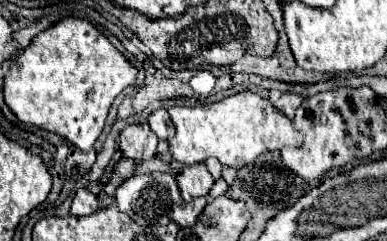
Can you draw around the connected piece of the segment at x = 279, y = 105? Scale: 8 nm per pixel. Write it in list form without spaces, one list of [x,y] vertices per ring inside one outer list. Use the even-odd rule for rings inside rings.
[[[285,92],[285,94],[281,94],[281,98],[275,102],[275,108],[281,110],[287,118],[293,118],[293,114],[295,114],[295,110],[299,108],[301,102],[303,102],[303,98],[301,98],[299,94],[289,94],[289,92]]]

